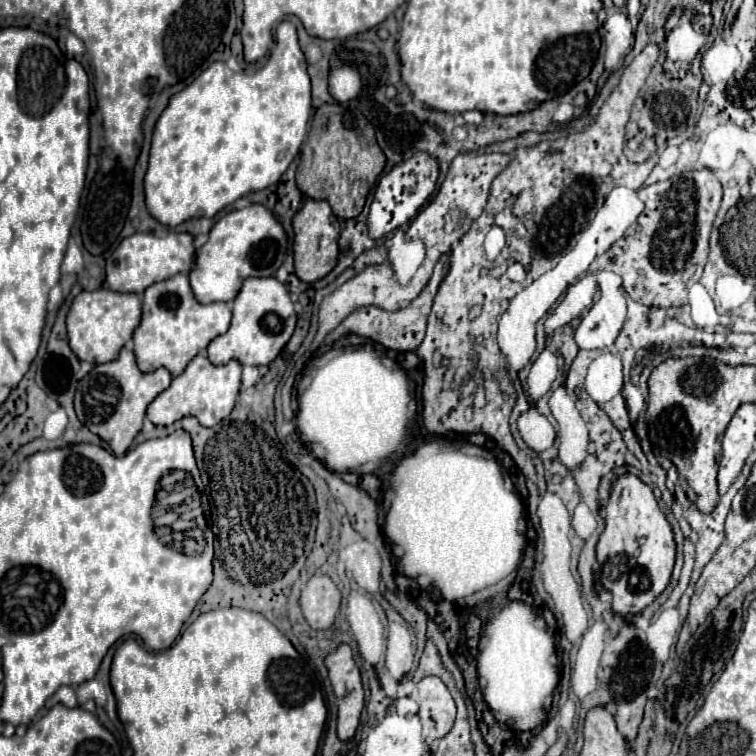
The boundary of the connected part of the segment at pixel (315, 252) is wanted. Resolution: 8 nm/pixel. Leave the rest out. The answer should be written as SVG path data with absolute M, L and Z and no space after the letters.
M304 198L302 208L294 214L292 218L294 226L294 268L296 276L302 282L316 282L324 278L338 262L338 236L340 236L340 222L332 214L332 208L326 200L314 200L314 198Z

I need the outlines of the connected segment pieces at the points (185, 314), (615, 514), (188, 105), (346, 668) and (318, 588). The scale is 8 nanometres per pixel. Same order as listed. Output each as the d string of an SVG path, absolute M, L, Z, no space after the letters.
M174 274L174 278L154 282L154 286L148 286L144 292L142 320L132 338L138 368L142 372L166 368L172 376L182 374L188 362L204 350L212 338L228 330L230 314L232 310L226 302L200 304L190 290L186 274Z
M622 474L612 482L610 498L606 504L606 516L604 516L604 532L600 534L596 554L606 554L606 562L602 564L600 582L606 590L610 590L612 608L618 614L642 612L668 586L676 560L676 544L672 526L668 524L664 512L660 510L654 492L638 476Z
M280 22L272 54L258 72L240 74L232 72L226 62L214 62L190 86L170 98L152 134L150 160L144 176L148 212L164 226L178 226L190 218L212 218L248 192L276 184L300 152L308 120L310 76L306 72L306 58L298 46L294 24Z
M340 644L332 654L328 654L324 664L338 698L338 738L350 740L360 724L360 712L364 708L360 670L352 658L348 644Z
M316 574L308 580L306 588L300 596L300 606L306 622L316 628L324 630L334 624L334 618L340 608L340 590L326 574Z

